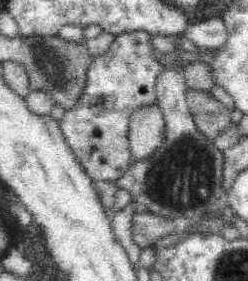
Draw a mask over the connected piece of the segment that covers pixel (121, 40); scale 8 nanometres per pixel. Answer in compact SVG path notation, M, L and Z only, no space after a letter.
M136 31L115 36L114 42L108 50L97 56L90 65L87 74L86 86L75 107L65 113L58 123L69 149L78 157L84 170L96 181L102 180L116 182L131 168L130 151L128 150L129 122L136 110L157 104L155 93L156 81L165 71L160 58L154 54L152 35Z

